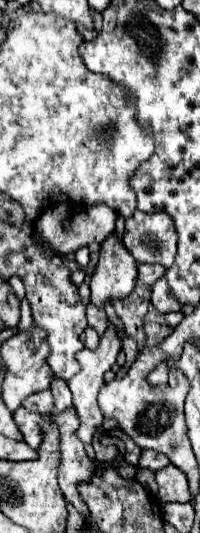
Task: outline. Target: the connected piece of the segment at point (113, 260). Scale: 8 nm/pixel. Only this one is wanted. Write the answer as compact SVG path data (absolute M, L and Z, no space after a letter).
M112 235L100 243L100 261L90 279L92 303L104 309L108 301L128 297L136 287L136 261Z

